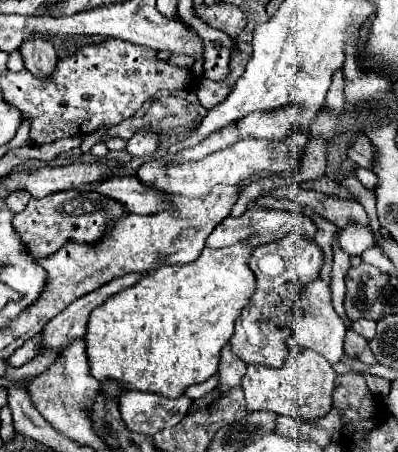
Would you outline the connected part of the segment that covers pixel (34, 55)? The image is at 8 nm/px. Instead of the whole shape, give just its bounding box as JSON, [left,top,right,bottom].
[20,38,58,80]

